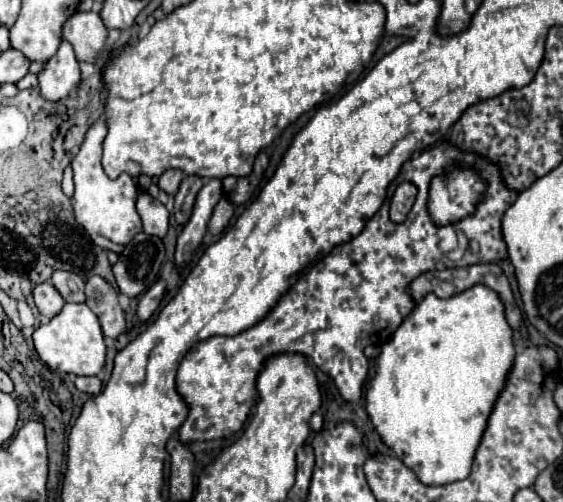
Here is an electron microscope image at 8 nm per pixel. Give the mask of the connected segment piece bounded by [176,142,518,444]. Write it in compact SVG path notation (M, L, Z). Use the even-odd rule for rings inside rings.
M442 142L442 144L434 146L434 148L424 150L416 158L408 160L406 172L404 172L404 180L412 182L418 188L416 202L414 202L406 222L394 224L388 218L386 204L384 204L384 208L380 208L366 222L364 230L356 238L352 238L346 244L336 246L324 260L320 260L316 266L312 266L290 288L290 292L280 298L276 308L264 320L260 320L256 326L252 326L252 328L248 328L248 330L244 330L244 332L240 332L236 336L212 336L208 340L202 340L186 354L186 358L182 360L182 364L178 368L178 380L176 380L178 382L178 392L184 396L186 404L190 406L188 418L178 430L182 442L188 444L188 442L194 442L194 440L216 440L216 438L222 438L222 436L230 436L232 432L228 428L238 422L238 418L234 420L232 412L240 412L240 430L242 430L244 420L246 420L246 414L244 414L246 402L242 402L242 400L240 402L238 400L224 400L224 398L226 396L256 396L256 402L258 402L256 378L262 372L264 362L270 356L276 356L276 354L304 354L306 360L312 366L316 366L318 370L326 372L334 380L340 396L346 402L358 402L360 396L362 396L362 386L364 386L366 374L368 374L364 348L368 344L382 346L384 342L388 342L390 336L394 334L394 330L398 330L402 320L412 312L414 300L408 294L408 286L410 286L410 282L416 276L420 276L424 272L430 272L430 270L446 270L446 268L454 268L454 266L496 262L496 260L504 260L508 256L506 244L502 240L500 220L502 220L502 214L506 212L506 208L518 198L518 192L510 190L504 184L504 178L502 178L502 172L498 168L498 164L490 162L488 158L484 158L484 156L480 156L476 152L464 152L464 150L456 148L456 146L452 146L450 142ZM452 164L464 164L464 166L476 164L480 168L480 174L486 180L488 188L486 188L486 194L484 194L484 202L478 204L476 214L472 214L470 218L464 218L458 224L450 224L450 226L438 228L438 226L434 226L430 222L430 216L428 216L428 210L426 210L428 186L430 186L432 176L446 172ZM456 230L466 234L470 246L468 246L468 250L466 250L462 260L452 262L452 260L446 258L446 254L450 250L454 250L456 244L458 244L456 242Z

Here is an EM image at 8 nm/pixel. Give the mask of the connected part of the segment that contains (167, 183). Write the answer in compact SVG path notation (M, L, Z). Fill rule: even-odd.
M166 170L166 172L160 176L158 186L160 186L164 192L168 192L168 194L176 194L182 178L184 178L184 172L182 172L182 170Z

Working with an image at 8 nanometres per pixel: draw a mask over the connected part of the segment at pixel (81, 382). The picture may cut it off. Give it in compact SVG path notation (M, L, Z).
M78 376L74 384L80 392L86 392L86 394L98 394L102 390L102 382L96 376Z

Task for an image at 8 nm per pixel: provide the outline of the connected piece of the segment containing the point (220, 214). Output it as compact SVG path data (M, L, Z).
M222 198L222 200L216 204L214 212L212 212L212 218L210 218L210 222L208 222L208 230L210 230L212 234L222 232L222 230L230 224L232 214L234 214L232 204L230 204L226 198Z

